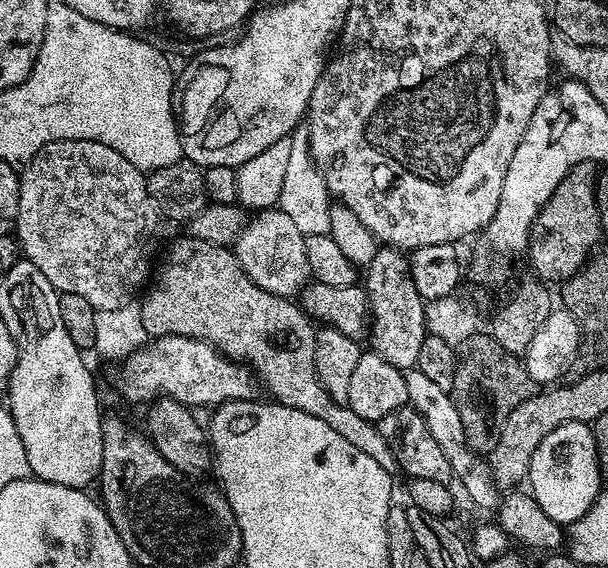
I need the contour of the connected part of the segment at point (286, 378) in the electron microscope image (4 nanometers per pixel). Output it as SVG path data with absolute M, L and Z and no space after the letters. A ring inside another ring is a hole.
M187 235L181 236L181 241L172 245L160 274L147 286L148 294L144 301L139 302L142 315L142 327L153 338L166 335L182 335L183 337L197 337L200 341L208 341L215 345L224 356L229 357L241 365L247 365L257 377L265 390L272 392L273 402L294 407L298 411L306 411L306 415L314 415L322 419L322 423L330 423L342 439L347 439L358 451L370 455L378 467L382 467L389 474L395 474L398 466L386 439L382 439L379 428L373 422L354 415L354 411L347 404L330 399L318 379L318 371L314 367L314 339L316 329L307 313L295 300L279 297L270 291L262 291L258 283L254 283L242 271L235 252L231 248L202 243L202 239L194 239Z

